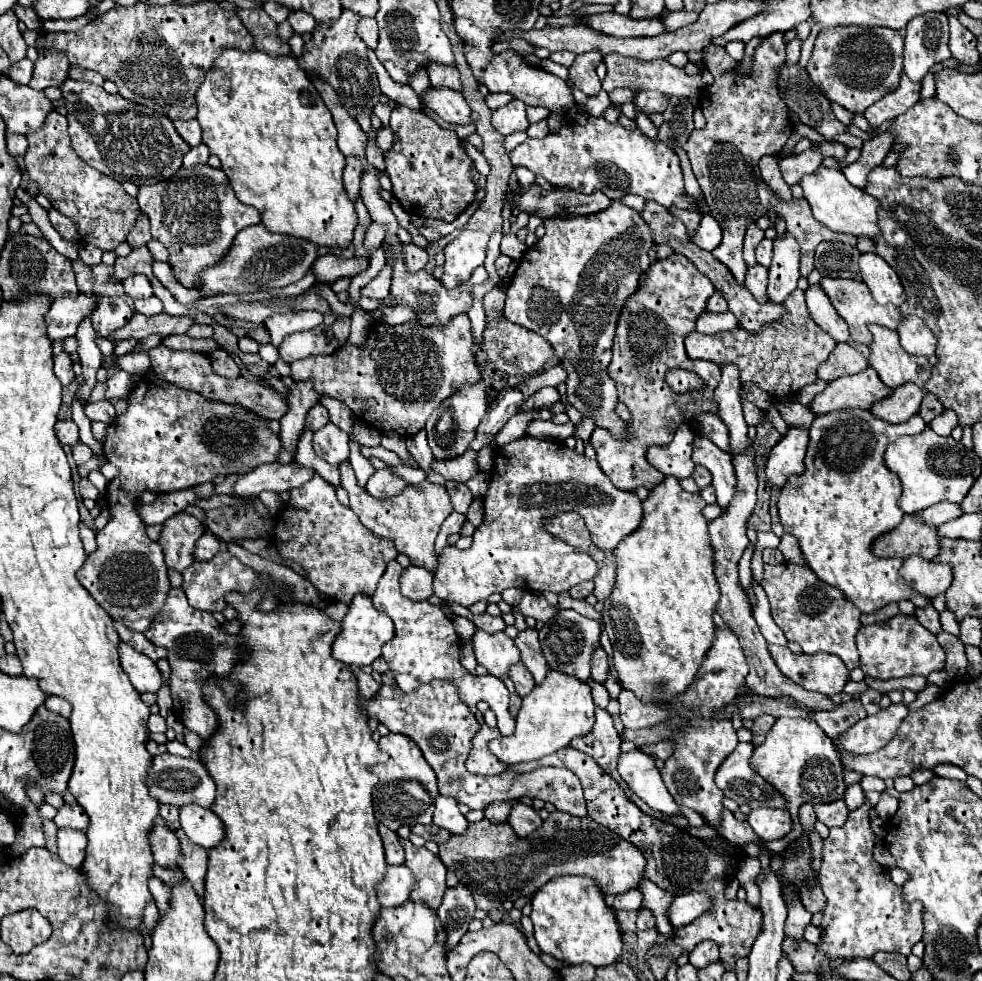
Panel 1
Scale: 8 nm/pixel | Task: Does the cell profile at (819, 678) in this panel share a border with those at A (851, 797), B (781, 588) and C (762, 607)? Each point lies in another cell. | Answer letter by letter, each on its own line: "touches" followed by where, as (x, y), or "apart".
A: apart
B: touches (829, 653)
C: touches (778, 644)

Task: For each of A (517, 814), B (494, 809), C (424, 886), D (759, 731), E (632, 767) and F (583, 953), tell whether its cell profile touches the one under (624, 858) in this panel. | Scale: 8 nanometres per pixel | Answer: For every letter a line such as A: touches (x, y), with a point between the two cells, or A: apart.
A: touches (522, 836)
B: touches (494, 822)
C: touches (442, 862)
D: apart
E: apart
F: touches (575, 875)

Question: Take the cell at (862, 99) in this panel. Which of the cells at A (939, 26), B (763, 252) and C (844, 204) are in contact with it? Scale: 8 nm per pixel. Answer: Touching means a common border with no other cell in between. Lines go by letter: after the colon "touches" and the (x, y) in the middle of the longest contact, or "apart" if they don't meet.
A: touches (903, 51)
B: apart
C: apart

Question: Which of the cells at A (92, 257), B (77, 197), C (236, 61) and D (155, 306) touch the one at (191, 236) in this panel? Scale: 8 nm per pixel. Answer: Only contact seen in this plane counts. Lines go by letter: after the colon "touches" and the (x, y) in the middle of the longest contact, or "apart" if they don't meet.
A: apart
B: touches (138, 204)
C: touches (238, 198)
D: apart

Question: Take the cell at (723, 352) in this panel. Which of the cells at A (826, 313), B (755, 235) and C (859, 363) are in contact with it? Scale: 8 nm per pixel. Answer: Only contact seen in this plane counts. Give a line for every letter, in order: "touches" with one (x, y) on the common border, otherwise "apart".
A: touches (814, 320)
B: apart
C: touches (825, 360)

